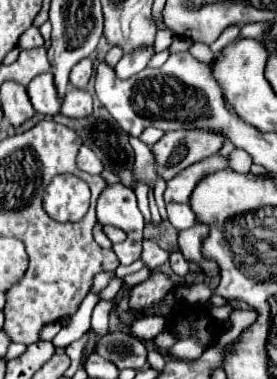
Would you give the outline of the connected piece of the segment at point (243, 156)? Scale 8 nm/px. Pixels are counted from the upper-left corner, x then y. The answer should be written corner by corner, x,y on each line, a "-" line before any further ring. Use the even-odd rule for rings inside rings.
235,149
228,156
229,163
228,169
232,169
232,171
236,171
236,173
248,173
250,171
250,165
252,165
252,161
248,159
248,153
242,151
240,149
-
248,161
248,163
246,163

